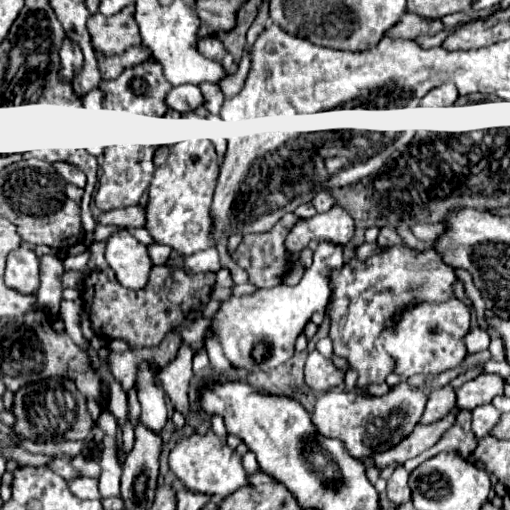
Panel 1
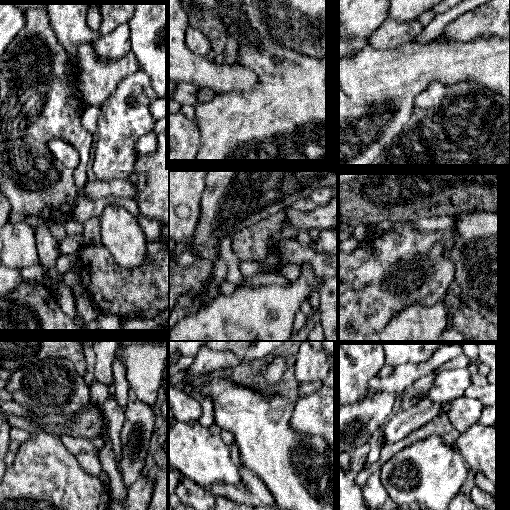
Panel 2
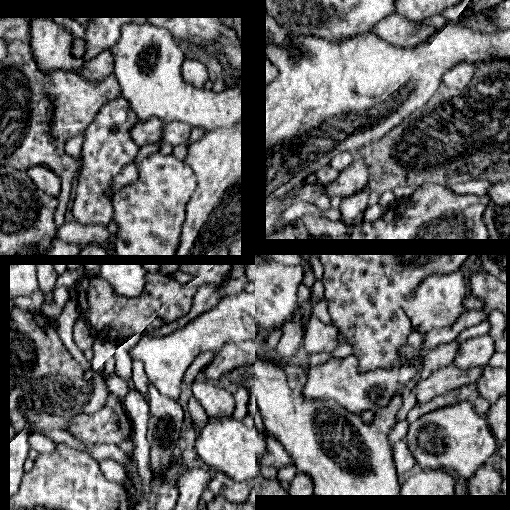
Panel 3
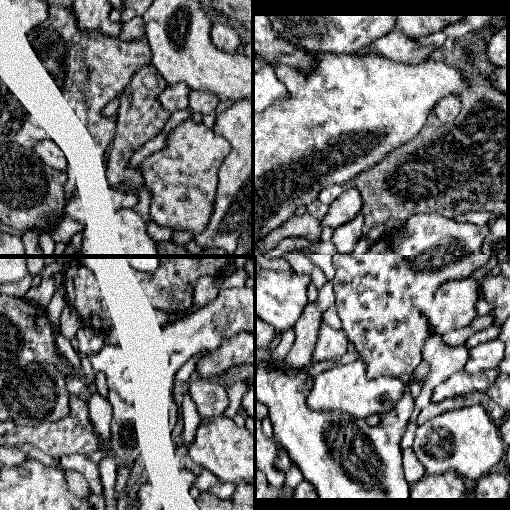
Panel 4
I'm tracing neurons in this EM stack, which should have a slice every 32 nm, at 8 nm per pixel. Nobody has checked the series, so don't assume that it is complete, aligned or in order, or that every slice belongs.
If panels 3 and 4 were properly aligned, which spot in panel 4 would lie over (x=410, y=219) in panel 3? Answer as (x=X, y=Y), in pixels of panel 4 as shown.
(x=404, y=252)

